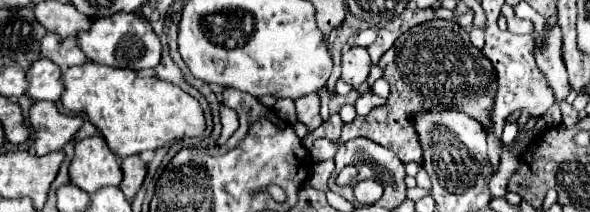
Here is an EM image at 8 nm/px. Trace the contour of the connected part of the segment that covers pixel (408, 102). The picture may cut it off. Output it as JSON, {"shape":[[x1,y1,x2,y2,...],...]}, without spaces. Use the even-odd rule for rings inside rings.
{"shape":[[432,19,412,27,394,41,378,65,384,69,384,79,390,85,386,105,374,107,366,117,344,123,340,141,366,137,392,149,402,163,422,163,420,141,416,139,416,131,412,131,412,115,416,111,444,111,452,107,454,111,472,115,480,123,484,123,488,111,492,111,492,91,496,91,492,67,488,59,472,47,468,33,452,19],[446,49,450,49,450,65,446,65]]}

